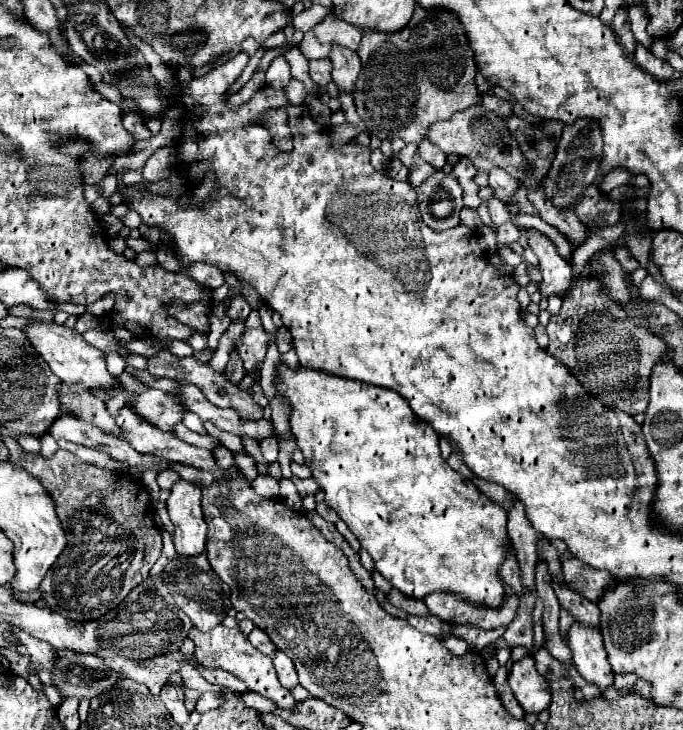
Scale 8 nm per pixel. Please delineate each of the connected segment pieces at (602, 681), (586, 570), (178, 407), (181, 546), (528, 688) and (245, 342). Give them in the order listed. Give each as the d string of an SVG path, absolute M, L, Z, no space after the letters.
M574 622L568 630L568 648L572 650L572 658L574 658L574 664L576 664L576 670L588 680L588 682L594 682L600 690L606 690L610 684L612 684L612 668L606 660L606 650L604 650L604 644L602 644L602 636L598 630L588 630L588 626L580 624L580 622Z
M570 550L560 554L560 562L568 588L580 592L592 602L598 602L602 598L602 590L610 582L610 574L606 570L592 570L590 566L584 566L584 562L572 558Z
M154 388L136 394L136 402L132 402L130 408L144 422L160 430L172 430L178 422L182 422L182 416L186 414L178 396L170 396Z
M178 480L172 486L166 502L170 520L174 524L174 546L180 556L196 556L206 546L206 522L200 506L200 488L186 480Z
M528 654L516 660L508 676L510 688L526 712L540 714L550 702L550 682L536 672L534 658Z
M248 328L244 334L236 340L236 348L240 358L244 360L244 368L250 374L256 374L260 370L260 364L264 362L266 350L268 350L268 334L264 328Z

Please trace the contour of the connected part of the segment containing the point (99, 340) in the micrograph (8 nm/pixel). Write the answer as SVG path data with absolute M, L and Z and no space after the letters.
M92 328L92 330L86 330L84 334L84 340L90 344L90 346L94 346L94 348L98 348L98 350L102 350L102 352L126 352L128 348L120 348L118 346L118 342L116 342L116 338L112 336L112 334L106 334L106 332L100 332L100 330L96 330L96 328Z

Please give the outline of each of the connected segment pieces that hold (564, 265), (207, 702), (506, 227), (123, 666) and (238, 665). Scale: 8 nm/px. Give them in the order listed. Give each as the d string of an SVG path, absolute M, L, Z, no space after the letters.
M528 230L528 240L530 246L534 250L534 254L540 260L540 268L542 268L542 292L548 296L560 296L564 298L568 294L568 290L572 290L572 268L566 260L560 258L556 246L540 232L536 230Z
M208 692L208 694L200 696L200 700L196 704L196 710L200 714L204 714L204 712L208 712L212 708L218 708L222 704L222 700L224 700L224 694L222 692Z
M508 222L508 224L502 224L498 226L498 246L506 246L510 242L516 242L520 236L520 230L516 224Z
M168 652L168 654L142 658L142 660L116 656L110 660L104 660L104 666L114 668L114 672L124 674L126 678L142 682L151 694L157 696L160 694L162 686L166 686L170 682L170 678L174 674L178 674L182 664L186 664L186 662L190 662L190 658L184 656L182 652L172 652L172 654Z
M216 626L208 632L200 632L196 628L190 628L188 632L188 638L196 644L196 652L194 652L194 658L208 666L208 668L220 668L220 670L226 670L238 678L242 678L248 688L252 692L258 692L260 696L266 696L270 700L274 700L280 708L284 710L292 710L296 700L292 698L290 690L286 690L278 676L276 676L276 670L274 670L274 664L272 664L272 658L270 656L264 656L260 650L256 650L248 638L242 634L240 628L226 628L226 626Z

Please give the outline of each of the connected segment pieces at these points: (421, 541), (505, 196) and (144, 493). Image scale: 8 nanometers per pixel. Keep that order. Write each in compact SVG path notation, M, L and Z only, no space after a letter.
M286 364L276 366L276 394L286 398L286 402L290 404L290 430L296 438L296 444L300 448L300 452L304 454L304 462L306 466L310 466L312 476L316 478L316 482L320 484L320 488L324 490L326 498L326 506L332 508L340 520L346 522L346 526L350 528L350 532L358 538L360 546L374 558L374 568L394 586L398 588L402 594L416 598L416 600L424 600L428 594L440 590L440 592L452 592L456 596L462 596L474 604L484 604L490 608L498 608L504 602L504 588L502 588L502 580L500 580L500 564L506 556L506 548L508 548L508 534L506 534L506 512L492 500L488 500L476 484L472 484L470 480L464 480L458 472L454 472L446 460L442 460L440 456L440 448L438 448L438 434L432 430L432 426L428 426L426 422L422 422L420 418L414 416L414 412L410 410L408 402L396 394L390 388L380 388L374 384L364 384L358 380L350 380L350 378L340 378L328 372L320 372L320 370L310 370L310 368L288 368Z
M492 168L488 174L490 174L488 184L494 188L496 198L498 198L498 200L502 200L504 204L508 204L508 202L512 200L514 192L520 188L518 180L516 180L516 178L512 178L510 174L506 174L506 172L504 172L504 170L500 170L500 168Z
M14 448L10 462L22 466L46 486L66 532L68 544L38 588L42 600L52 612L68 620L100 620L148 576L162 554L162 536L154 522L156 514L146 486L130 472L84 464L66 450L56 450L52 458L42 458Z

